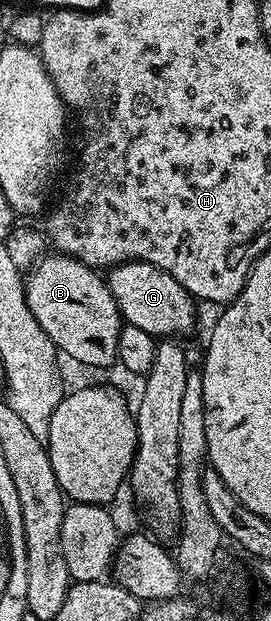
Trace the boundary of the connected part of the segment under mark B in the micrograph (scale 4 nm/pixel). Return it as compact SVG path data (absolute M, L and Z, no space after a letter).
M49 253L38 259L36 267L28 272L24 284L27 305L35 315L35 321L42 326L43 332L62 356L70 355L85 367L109 367L117 363L123 320L121 310L115 305L115 297L100 270L88 267L83 261L69 255Z

